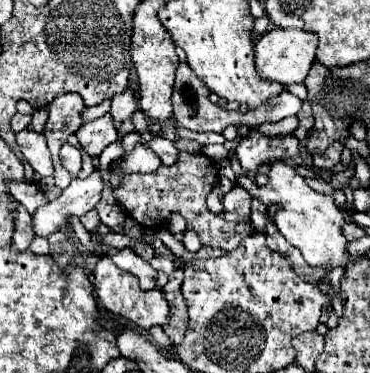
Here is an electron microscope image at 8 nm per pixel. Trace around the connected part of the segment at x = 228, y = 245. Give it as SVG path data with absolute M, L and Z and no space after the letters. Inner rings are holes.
M179 152L179 160L173 166L159 166L149 174L125 174L119 188L113 188L113 196L117 202L129 212L129 216L145 228L161 226L173 212L179 212L191 230L203 236L203 246L217 246L221 250L235 250L241 240L253 232L253 224L249 220L251 214L251 196L242 187L235 186L223 200L223 213L215 216L205 206L205 198L215 186L219 170L213 160L205 154L189 154ZM233 213L234 216L226 216Z

